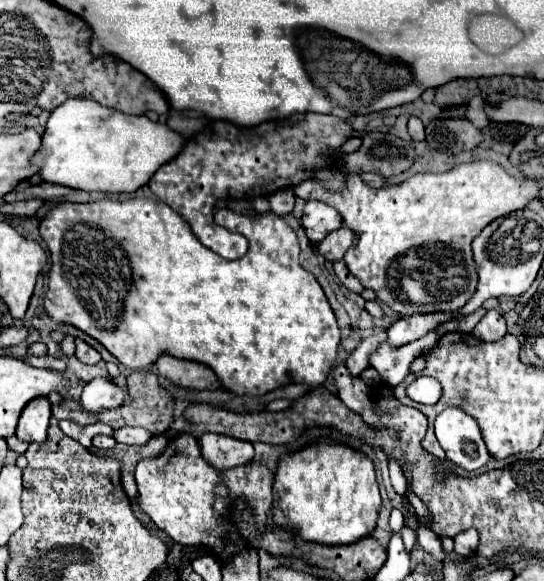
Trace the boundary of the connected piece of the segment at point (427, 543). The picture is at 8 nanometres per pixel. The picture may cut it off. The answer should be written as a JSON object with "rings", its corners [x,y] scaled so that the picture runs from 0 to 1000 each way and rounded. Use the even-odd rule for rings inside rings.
{"rings":[[[772,900],[767,912],[767,931],[781,950],[790,952],[803,964],[816,966],[820,960],[835,967],[855,967],[860,964],[860,960],[847,959],[836,950],[824,955],[813,941],[811,926]]]}

